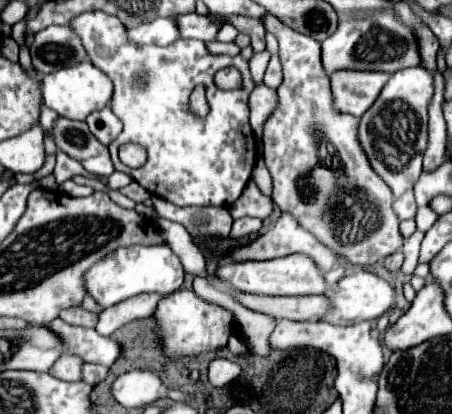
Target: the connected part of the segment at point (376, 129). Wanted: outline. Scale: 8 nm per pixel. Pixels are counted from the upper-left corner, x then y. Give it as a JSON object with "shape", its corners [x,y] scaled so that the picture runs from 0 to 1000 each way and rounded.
{"shape":[[[903,162],[863,181],[832,249],[796,287],[796,345],[819,399],[885,476],[934,418],[934,379],[947,355],[947,249],[960,225],[960,181],[942,162]]]}

